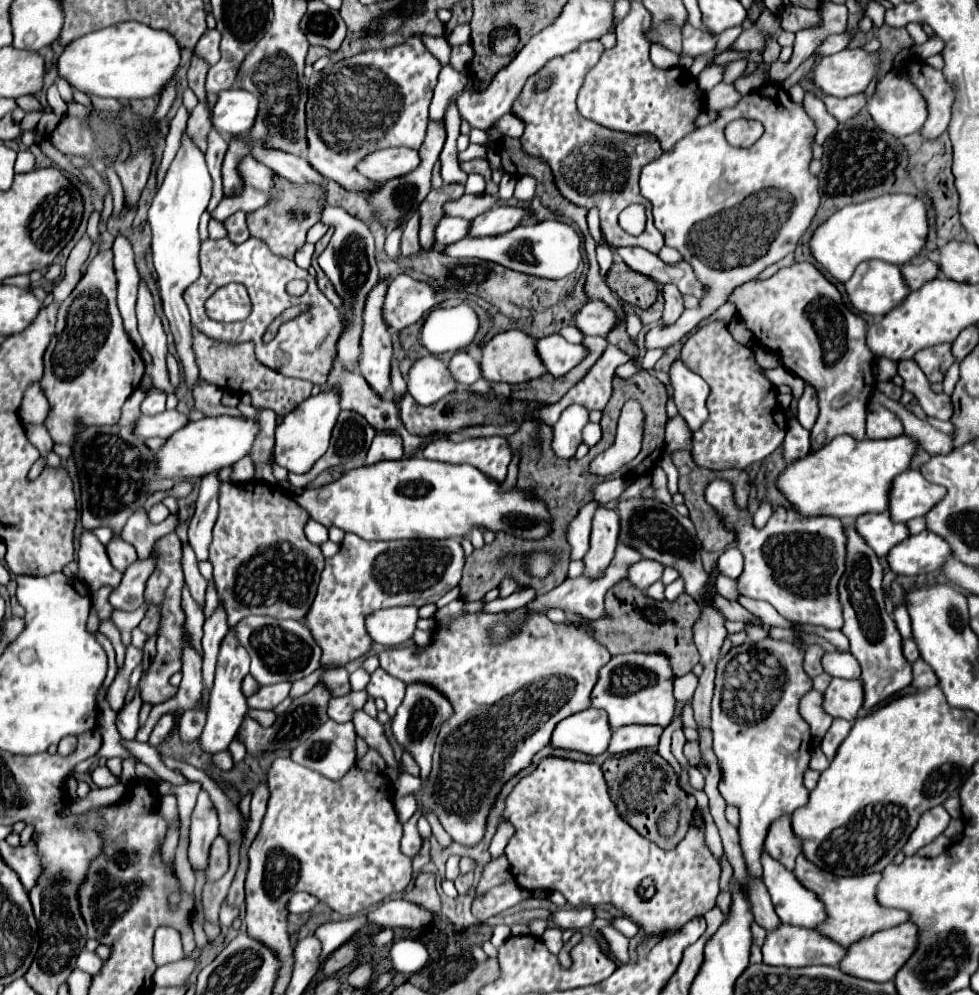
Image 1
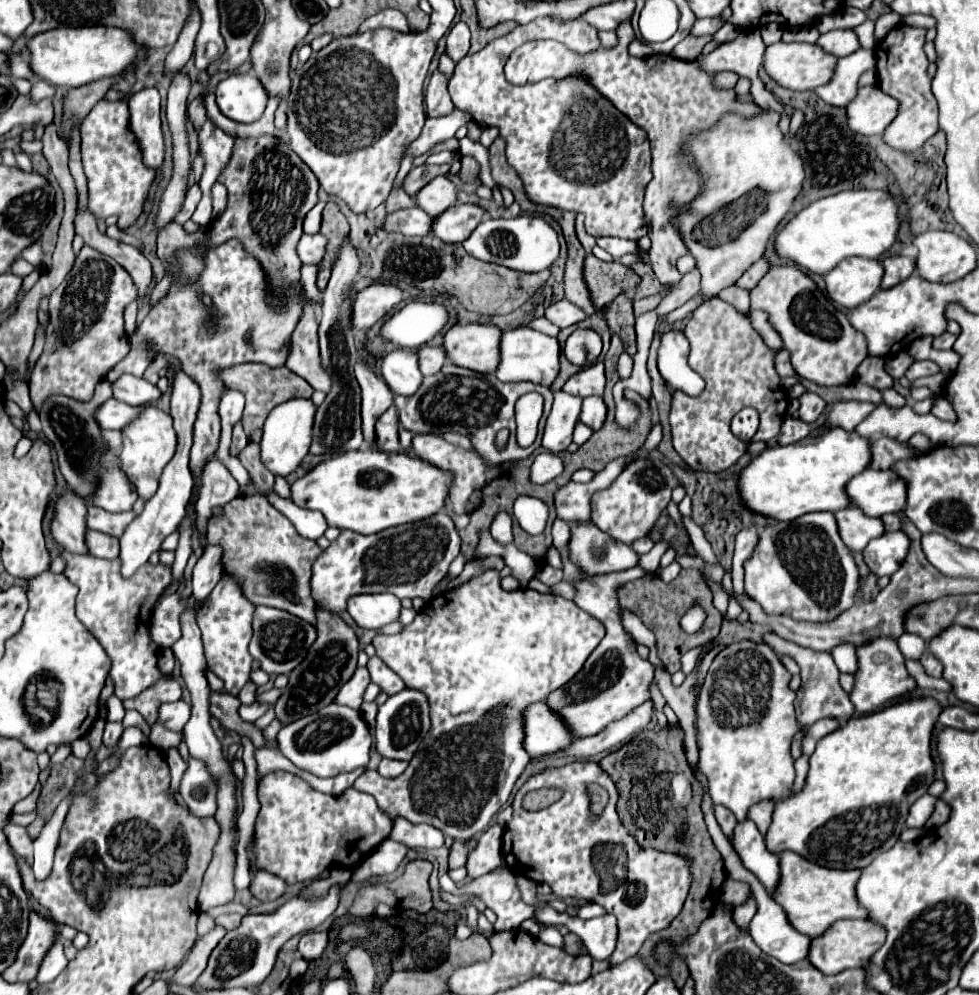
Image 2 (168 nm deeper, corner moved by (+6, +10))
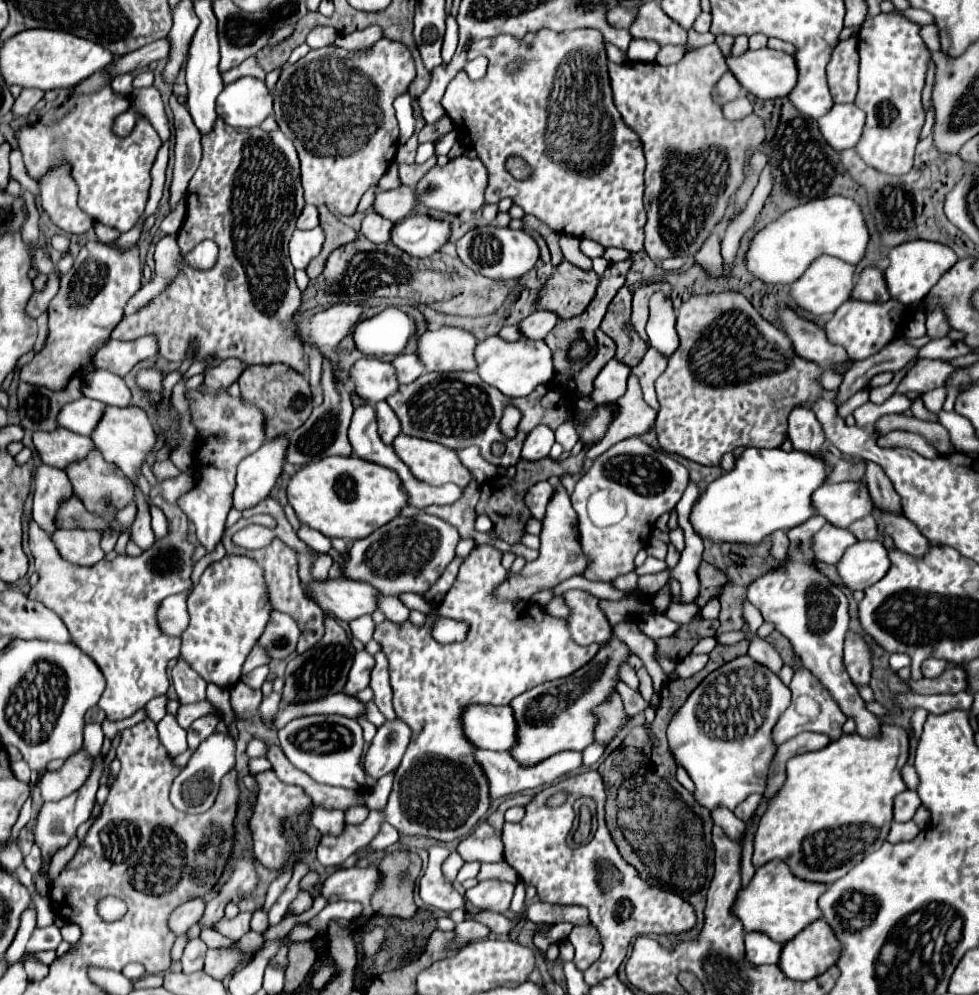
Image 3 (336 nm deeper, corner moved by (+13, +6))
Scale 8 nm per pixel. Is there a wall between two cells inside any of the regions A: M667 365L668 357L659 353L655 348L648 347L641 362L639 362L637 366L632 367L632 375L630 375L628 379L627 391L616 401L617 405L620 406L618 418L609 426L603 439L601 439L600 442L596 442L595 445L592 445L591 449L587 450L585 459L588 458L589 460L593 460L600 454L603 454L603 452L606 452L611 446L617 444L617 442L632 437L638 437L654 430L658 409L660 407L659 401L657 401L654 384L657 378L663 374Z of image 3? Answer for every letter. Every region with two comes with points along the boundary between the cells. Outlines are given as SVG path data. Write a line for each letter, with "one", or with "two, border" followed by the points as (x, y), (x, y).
A: two, border (632, 375), (638, 380), (639, 389), (644, 401), (657, 410)

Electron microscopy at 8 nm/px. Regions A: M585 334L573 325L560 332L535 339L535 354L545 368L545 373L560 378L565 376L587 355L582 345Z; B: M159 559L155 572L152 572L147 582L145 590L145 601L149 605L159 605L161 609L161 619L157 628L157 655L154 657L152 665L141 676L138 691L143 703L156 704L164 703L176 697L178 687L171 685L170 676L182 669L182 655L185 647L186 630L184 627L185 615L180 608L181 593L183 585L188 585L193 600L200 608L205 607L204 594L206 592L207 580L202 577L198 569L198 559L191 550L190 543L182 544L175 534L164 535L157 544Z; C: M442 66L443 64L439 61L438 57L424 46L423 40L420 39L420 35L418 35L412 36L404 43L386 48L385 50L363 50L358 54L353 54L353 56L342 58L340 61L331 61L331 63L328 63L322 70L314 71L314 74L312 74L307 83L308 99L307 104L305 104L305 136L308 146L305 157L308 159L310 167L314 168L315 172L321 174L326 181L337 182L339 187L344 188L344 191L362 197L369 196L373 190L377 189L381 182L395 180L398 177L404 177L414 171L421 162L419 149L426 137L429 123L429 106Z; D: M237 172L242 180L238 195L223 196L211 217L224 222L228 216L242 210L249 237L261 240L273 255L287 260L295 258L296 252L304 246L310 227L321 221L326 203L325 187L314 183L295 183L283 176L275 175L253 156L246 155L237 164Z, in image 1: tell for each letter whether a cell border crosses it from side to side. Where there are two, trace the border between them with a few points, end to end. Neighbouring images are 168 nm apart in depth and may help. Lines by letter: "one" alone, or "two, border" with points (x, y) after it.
A: two, border (556, 333), (568, 341), (581, 343)
B: two, border (183, 544), (181, 546), (182, 555), (180, 562), (185, 582)
C: two, border (418, 150), (406, 146), (385, 147), (366, 155), (356, 168), (360, 173), (379, 183)
D: two, border (275, 175), (272, 178), (270, 198), (265, 204), (244, 214)

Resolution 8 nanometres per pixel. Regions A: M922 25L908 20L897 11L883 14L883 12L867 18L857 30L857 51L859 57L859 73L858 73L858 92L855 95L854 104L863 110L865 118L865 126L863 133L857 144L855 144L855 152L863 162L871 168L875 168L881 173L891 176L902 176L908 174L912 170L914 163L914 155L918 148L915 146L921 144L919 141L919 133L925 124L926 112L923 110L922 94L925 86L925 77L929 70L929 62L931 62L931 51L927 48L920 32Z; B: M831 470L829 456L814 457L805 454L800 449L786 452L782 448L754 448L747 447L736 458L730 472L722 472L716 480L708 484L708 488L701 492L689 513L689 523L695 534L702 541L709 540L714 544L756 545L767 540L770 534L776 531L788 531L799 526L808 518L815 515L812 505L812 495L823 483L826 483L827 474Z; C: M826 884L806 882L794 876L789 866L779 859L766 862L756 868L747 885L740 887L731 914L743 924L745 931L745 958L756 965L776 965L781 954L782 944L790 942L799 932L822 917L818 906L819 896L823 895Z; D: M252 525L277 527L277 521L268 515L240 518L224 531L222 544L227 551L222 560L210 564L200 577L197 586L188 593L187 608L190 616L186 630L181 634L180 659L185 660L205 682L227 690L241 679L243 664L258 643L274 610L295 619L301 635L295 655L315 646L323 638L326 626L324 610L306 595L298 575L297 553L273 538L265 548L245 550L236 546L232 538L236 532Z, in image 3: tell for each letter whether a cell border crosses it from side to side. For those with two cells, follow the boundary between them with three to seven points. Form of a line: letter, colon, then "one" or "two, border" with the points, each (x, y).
A: one
B: one
C: two, border (746, 933), (751, 931), (765, 933), (781, 945)
D: two, border (226, 554), (246, 555), (256, 561), (263, 570), (268, 602), (274, 609)

